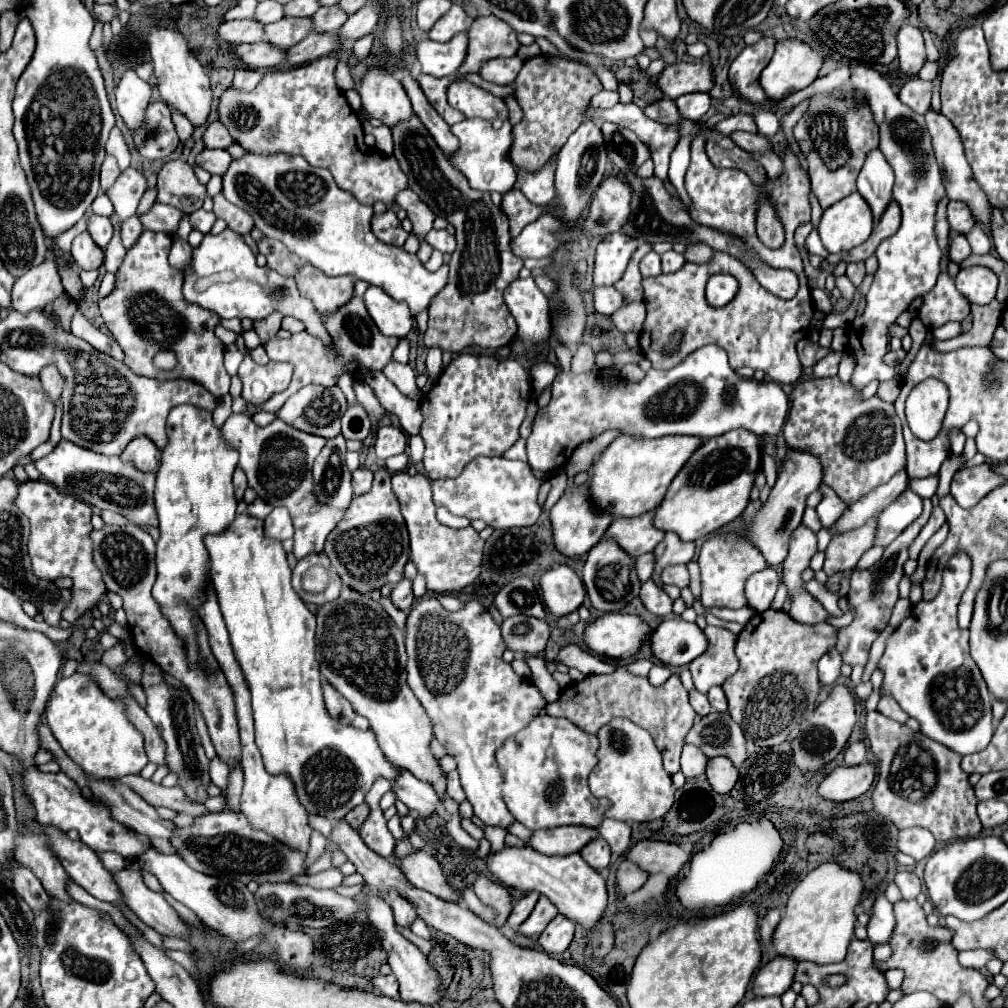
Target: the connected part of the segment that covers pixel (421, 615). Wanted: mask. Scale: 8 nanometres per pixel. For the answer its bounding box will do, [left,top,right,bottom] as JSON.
[408,597,546,829]

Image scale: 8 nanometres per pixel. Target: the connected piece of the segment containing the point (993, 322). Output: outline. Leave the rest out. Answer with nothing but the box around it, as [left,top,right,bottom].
[930,299,1004,351]

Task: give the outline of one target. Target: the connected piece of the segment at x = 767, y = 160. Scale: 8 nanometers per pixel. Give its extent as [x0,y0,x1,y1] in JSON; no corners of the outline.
[750,151,783,180]

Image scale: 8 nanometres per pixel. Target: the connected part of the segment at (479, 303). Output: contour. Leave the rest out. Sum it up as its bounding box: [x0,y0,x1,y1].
[392,115,524,353]

